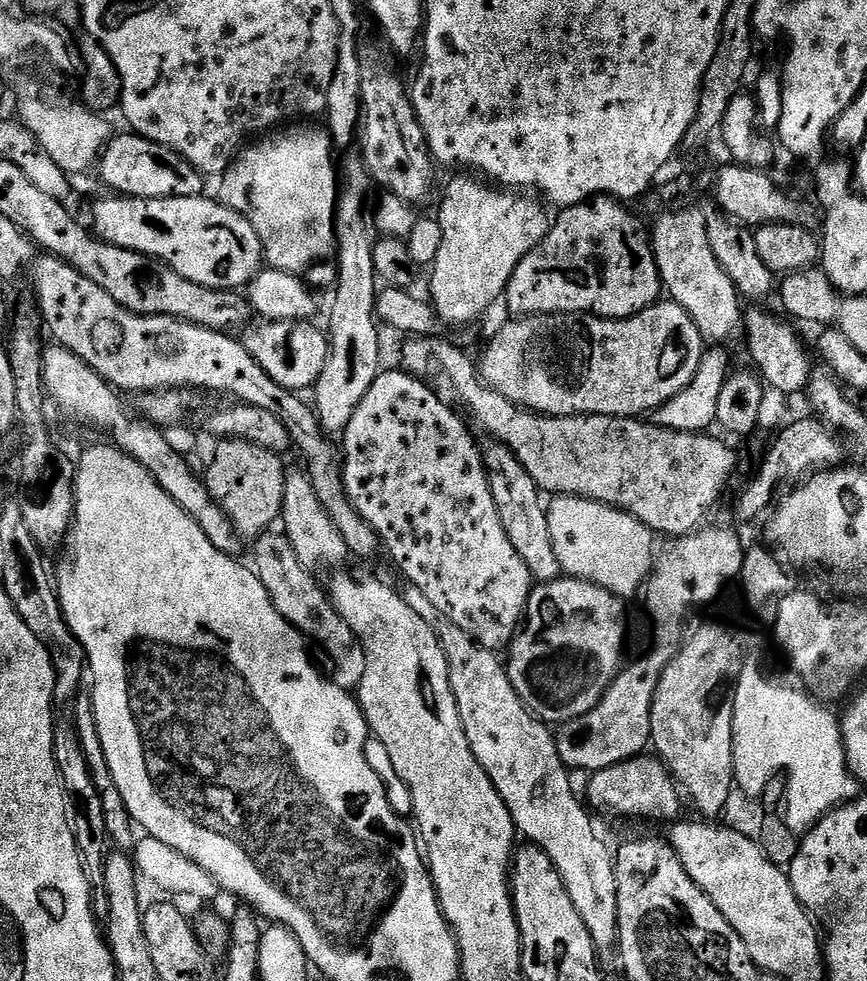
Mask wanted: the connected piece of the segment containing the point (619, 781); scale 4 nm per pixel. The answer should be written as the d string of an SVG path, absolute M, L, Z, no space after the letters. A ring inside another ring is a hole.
M655 755L635 756L620 764L593 771L587 778L587 803L593 809L605 808L616 816L641 816L644 820L668 820L667 822L675 821L681 815L679 812L682 796L678 791L678 784Z

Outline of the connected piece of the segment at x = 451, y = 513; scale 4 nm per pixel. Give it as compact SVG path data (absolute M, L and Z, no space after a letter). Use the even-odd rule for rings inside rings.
M405 370L383 372L366 390L366 398L358 402L358 410L350 418L346 430L342 433L342 467L344 469L344 485L348 500L358 510L370 527L380 535L380 543L383 551L388 551L390 559L396 563L396 568L405 576L411 587L417 588L428 597L431 605L445 613L451 622L460 626L466 634L473 637L478 644L491 650L500 650L516 635L516 629L524 616L524 608L534 587L534 579L526 563L519 557L518 551L514 550L513 543L506 536L502 521L498 516L494 496L491 493L487 470L484 468L484 460L481 456L481 445L476 445L472 432L460 421L460 416L452 408L447 408L430 389L424 385L425 381L419 376L413 376Z

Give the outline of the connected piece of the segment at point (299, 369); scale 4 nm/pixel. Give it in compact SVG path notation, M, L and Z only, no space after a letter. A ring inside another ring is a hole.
M277 320L267 321L261 325L243 331L240 341L246 346L246 350L249 350L266 374L283 388L295 392L311 389L325 369L331 352L327 333L321 327L316 328L315 323L311 321Z

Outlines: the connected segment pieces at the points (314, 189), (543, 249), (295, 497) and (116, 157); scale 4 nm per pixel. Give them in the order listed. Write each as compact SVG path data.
M300 122L308 124L300 124L297 128L288 128L285 132L273 131L271 134L265 135L263 138L257 139L255 142L249 143L247 147L241 151L240 155L232 161L232 164L224 171L222 179L219 181L220 194L218 200L226 207L233 208L238 214L244 215L254 226L257 231L258 238L261 239L262 250L264 251L264 259L268 268L277 268L280 272L291 272L293 274L304 274L307 268L315 266L319 260L324 260L333 255L336 250L336 198L338 195L338 164L332 161L332 152L334 153L334 145L332 137L327 127L320 126L315 128L315 123Z
M593 196L590 200L585 200L583 204L575 204L569 208L563 209L559 213L560 217L551 221L546 238L522 262L518 262L518 270L508 283L506 301L508 308L512 311L511 315L516 318L525 316L551 316L553 314L587 314L598 316L606 320L625 320L628 316L638 316L642 310L646 310L651 304L657 303L662 296L662 285L660 282L660 271L656 265L656 259L652 253L652 238L649 229L644 228L644 224L631 212L631 207L625 206L621 201L611 196Z
M303 471L289 473L285 479L280 522L281 525L284 524L284 534L294 546L298 560L310 570L317 570L323 565L338 568L346 558L349 559L350 553L342 534L338 534L333 528L318 496L314 494L313 484Z
M113 135L108 147L100 154L98 175L116 194L138 199L170 199L179 196L198 196L205 191L205 177L182 154L161 144L147 140L145 136Z

